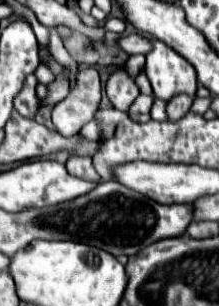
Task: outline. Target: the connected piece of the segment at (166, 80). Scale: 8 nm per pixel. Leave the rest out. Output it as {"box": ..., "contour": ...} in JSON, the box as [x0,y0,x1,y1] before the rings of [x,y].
{"box":[145,39,197,101],"contour":[[[153,39],[153,51],[147,55],[147,65],[145,67],[147,67],[147,77],[151,81],[151,87],[153,87],[153,95],[157,99],[171,101],[171,97],[181,95],[181,93],[185,93],[189,97],[195,97],[197,73],[195,73],[193,65],[187,63],[187,59],[183,59],[179,53],[171,51],[171,47]]]}

